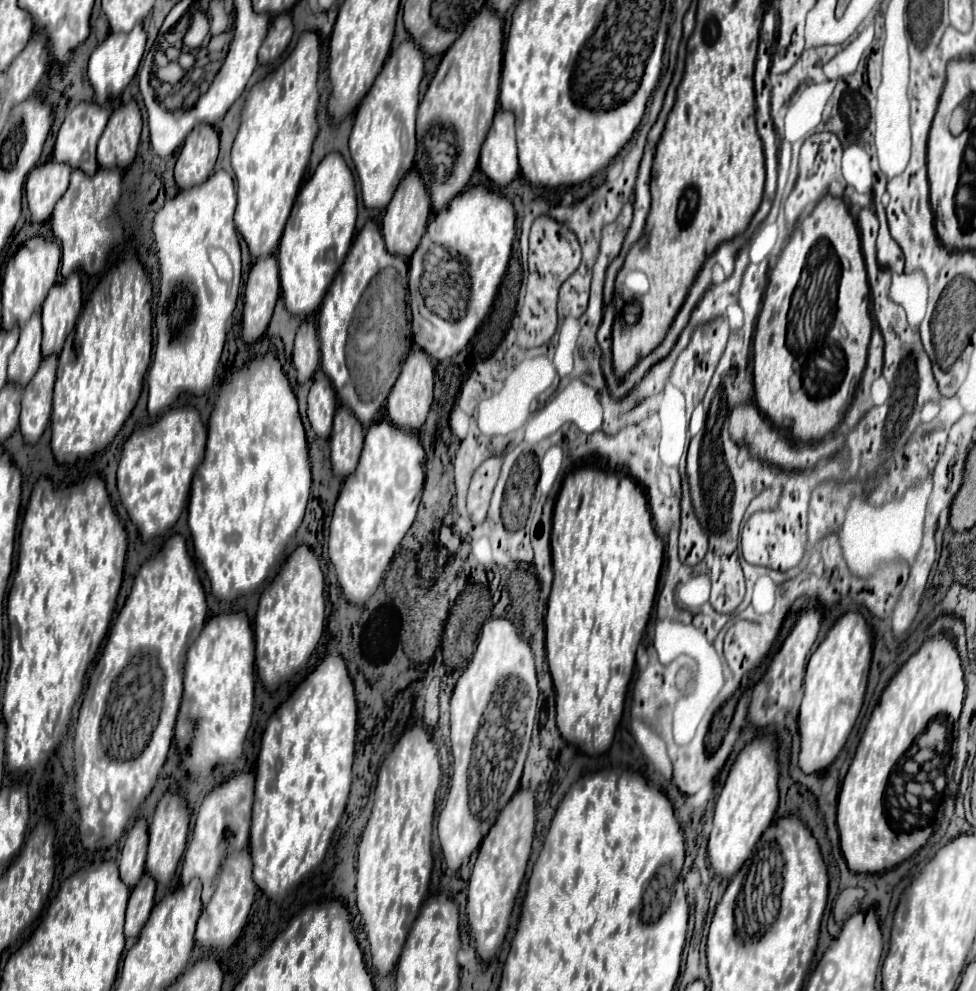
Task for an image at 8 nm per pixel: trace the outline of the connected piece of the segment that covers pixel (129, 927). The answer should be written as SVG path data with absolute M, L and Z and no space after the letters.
M144 872L136 888L130 892L128 908L126 908L126 922L124 922L124 936L126 938L136 938L146 924L150 910L154 906L154 890L156 890L156 880Z

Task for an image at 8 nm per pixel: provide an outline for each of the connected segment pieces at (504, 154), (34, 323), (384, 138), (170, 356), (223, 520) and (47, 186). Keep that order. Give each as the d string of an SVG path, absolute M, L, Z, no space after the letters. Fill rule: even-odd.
M496 108L492 126L480 150L482 172L498 186L508 184L518 174L514 116L504 108Z
M34 312L20 328L20 340L18 346L14 348L12 356L8 358L8 380L18 382L22 388L26 382L34 376L38 370L38 364L42 360L40 354L40 342L42 342L42 326L40 326L40 314Z
M404 40L396 50L390 52L376 84L368 90L368 96L356 110L348 148L352 162L358 172L360 192L366 208L386 208L398 182L410 170L416 154L416 108L418 108L418 86L424 76L424 56L414 40Z
M226 172L212 174L204 184L188 190L180 190L176 198L168 200L162 210L154 216L152 232L154 232L154 248L158 252L160 266L160 300L156 314L156 346L152 354L152 364L146 376L148 382L148 414L156 416L160 410L168 408L176 402L180 392L204 394L216 376L216 368L220 362L220 354L226 340L226 324L236 308L236 298L242 286L240 278L240 242L232 224L232 214L236 208L236 188L234 180ZM210 250L224 250L232 264L232 282L226 284L218 278L214 264L210 262Z
M268 350L264 356L256 356L246 362L222 384L208 420L206 454L192 478L188 528L192 532L196 556L202 560L210 578L214 596L220 600L234 600L244 592L254 592L282 566L286 558L286 544L292 540L304 518L310 484L308 444L298 416L296 396L276 358L276 352Z
M46 160L28 174L26 198L30 206L30 218L34 222L46 222L52 216L54 204L68 188L72 168L56 160Z

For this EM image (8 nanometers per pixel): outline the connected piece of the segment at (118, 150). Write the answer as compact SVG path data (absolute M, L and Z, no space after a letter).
M136 102L120 104L100 140L98 140L98 164L102 168L128 168L136 156L136 148L142 132L142 114Z

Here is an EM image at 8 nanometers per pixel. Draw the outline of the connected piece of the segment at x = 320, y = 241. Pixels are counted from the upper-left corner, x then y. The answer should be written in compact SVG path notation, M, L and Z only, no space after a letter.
M338 152L322 158L296 196L278 246L280 288L290 314L312 314L338 272L354 238L356 188L354 176Z

